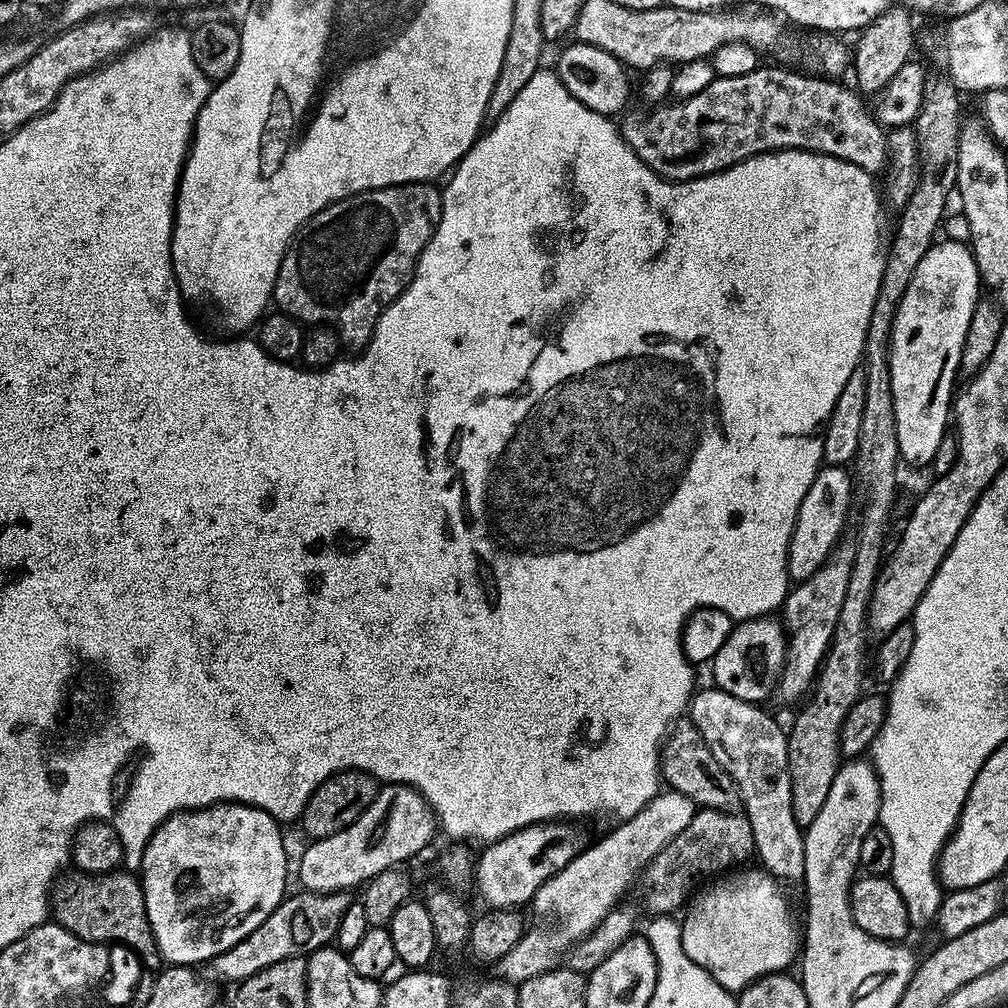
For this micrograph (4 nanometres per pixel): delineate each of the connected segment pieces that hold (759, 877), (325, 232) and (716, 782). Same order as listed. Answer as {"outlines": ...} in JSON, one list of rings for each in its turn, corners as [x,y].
{"outlines":[[[[755,867],[733,871],[727,878],[717,879],[697,891],[683,913],[684,925],[678,928],[678,935],[682,938],[682,946],[688,957],[702,970],[709,972],[727,992],[733,994],[739,994],[743,988],[770,972],[791,969],[792,959],[798,956],[798,924],[796,928],[792,908],[784,897],[785,889],[781,881],[775,880],[763,867]]],[[[421,182],[418,184],[395,184],[385,188],[375,188],[369,192],[359,192],[353,196],[347,196],[345,200],[334,202],[326,206],[318,214],[314,214],[307,222],[300,227],[300,231],[292,238],[292,243],[284,251],[284,257],[278,270],[276,285],[272,291],[274,304],[279,311],[285,316],[291,316],[293,320],[299,320],[304,326],[331,326],[336,335],[340,337],[349,349],[360,350],[367,345],[369,338],[372,336],[374,326],[378,318],[384,312],[384,305],[396,299],[402,294],[402,290],[407,286],[408,279],[412,277],[412,269],[416,266],[416,259],[422,254],[422,250],[430,242],[430,238],[436,229],[436,223],[440,221],[440,197],[441,189],[432,182]]],[[[681,718],[672,725],[660,754],[660,770],[667,787],[678,794],[686,794],[700,808],[717,808],[723,812],[733,811],[740,804],[740,791],[726,774],[726,770],[710,754],[702,734],[692,724],[691,719]]]]}

